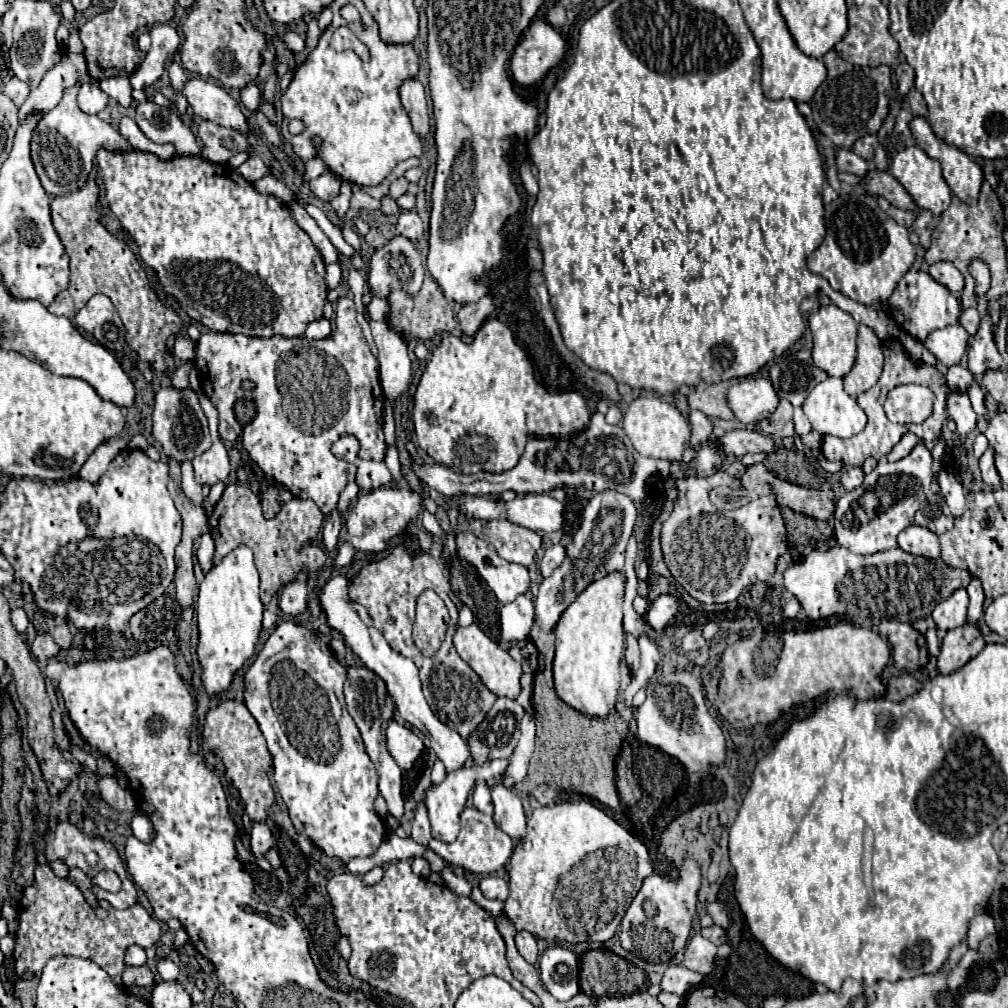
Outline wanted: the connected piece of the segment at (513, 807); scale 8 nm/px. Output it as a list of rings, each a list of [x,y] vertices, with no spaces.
[[[492,782],[492,800],[494,800],[494,820],[496,824],[514,840],[520,840],[526,834],[526,818],[518,794],[510,788],[504,788],[500,782]]]

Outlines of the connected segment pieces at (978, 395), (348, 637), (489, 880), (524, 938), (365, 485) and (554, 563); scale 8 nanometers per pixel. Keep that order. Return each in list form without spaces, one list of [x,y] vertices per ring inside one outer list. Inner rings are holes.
[[[972,382],[972,384],[966,388],[966,394],[970,396],[976,414],[978,414],[978,416],[984,416],[984,414],[986,414],[986,406],[984,406],[984,392],[982,392],[982,388],[980,388],[976,382]]]
[[[334,576],[330,578],[324,588],[322,588],[322,594],[320,594],[320,602],[322,602],[322,608],[326,612],[326,618],[328,618],[328,624],[342,634],[342,638],[346,640],[346,644],[354,650],[354,654],[360,656],[360,660],[364,662],[366,668],[370,668],[372,672],[376,672],[384,682],[386,682],[386,688],[400,712],[400,716],[412,724],[414,728],[418,728],[424,736],[430,740],[436,756],[442,761],[446,772],[452,772],[458,770],[466,764],[470,752],[466,742],[461,738],[458,732],[454,730],[448,730],[446,724],[442,724],[436,714],[430,710],[424,694],[422,694],[422,686],[420,686],[420,678],[418,678],[418,668],[412,664],[412,660],[408,660],[406,656],[400,656],[398,652],[394,652],[388,642],[384,640],[384,636],[372,626],[372,620],[368,616],[368,612],[352,602],[348,598],[348,580],[344,576]]]
[[[498,876],[480,878],[480,890],[486,898],[494,898],[494,900],[506,900],[508,898],[508,884]]]
[[[518,932],[516,934],[516,948],[524,956],[526,962],[530,962],[530,964],[538,962],[538,944],[536,944],[536,938],[532,934]]]
[[[358,460],[356,484],[362,490],[374,490],[374,488],[380,488],[380,486],[390,486],[392,484],[392,474],[390,474],[390,470],[386,468],[384,462]]]
[[[554,544],[554,546],[546,548],[544,558],[540,560],[540,572],[542,572],[542,576],[550,576],[562,564],[562,560],[564,560],[564,546]]]

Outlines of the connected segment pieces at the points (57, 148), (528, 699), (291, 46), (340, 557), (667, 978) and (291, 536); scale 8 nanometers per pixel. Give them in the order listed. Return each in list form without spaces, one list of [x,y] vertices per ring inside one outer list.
[[[86,71],[80,82],[64,92],[62,102],[56,108],[52,108],[38,122],[38,126],[34,130],[32,160],[34,160],[36,172],[38,172],[38,178],[44,186],[44,190],[52,198],[76,192],[78,188],[84,186],[84,182],[88,180],[88,174],[92,172],[96,152],[100,148],[112,148],[112,151],[118,152],[130,152],[132,150],[130,142],[118,130],[114,130],[110,124],[106,124],[98,116],[90,116],[78,108],[76,94],[84,83],[99,85],[99,82],[94,80]]]
[[[523,673],[522,674],[522,692],[520,696],[516,698],[526,710],[533,708],[533,680],[534,673]]]
[[[287,31],[282,36],[278,36],[286,47],[295,55],[298,55],[305,46],[305,39],[294,31]]]
[[[344,542],[344,544],[338,548],[338,554],[336,554],[334,562],[332,562],[332,568],[344,568],[344,566],[348,566],[348,564],[352,562],[354,554],[356,554],[356,550],[354,550],[350,544]]]
[[[668,966],[668,970],[662,976],[660,986],[664,992],[686,996],[690,990],[700,986],[702,980],[704,980],[704,976],[700,976],[700,972],[692,972],[684,966]]]
[[[230,482],[214,506],[214,514],[208,520],[210,534],[216,544],[214,564],[218,564],[232,548],[246,544],[254,552],[254,560],[260,572],[260,598],[264,604],[280,592],[280,588],[288,582],[294,582],[300,572],[316,572],[326,564],[326,552],[320,546],[306,546],[306,540],[317,537],[324,514],[312,500],[292,498],[282,504],[280,512],[274,518],[264,518],[258,496],[250,490],[250,486],[240,482]]]

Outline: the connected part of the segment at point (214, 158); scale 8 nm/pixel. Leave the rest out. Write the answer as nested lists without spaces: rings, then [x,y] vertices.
[[[202,120],[198,124],[198,138],[202,142],[200,156],[212,164],[226,164],[232,156],[246,150],[244,134],[210,120]]]

